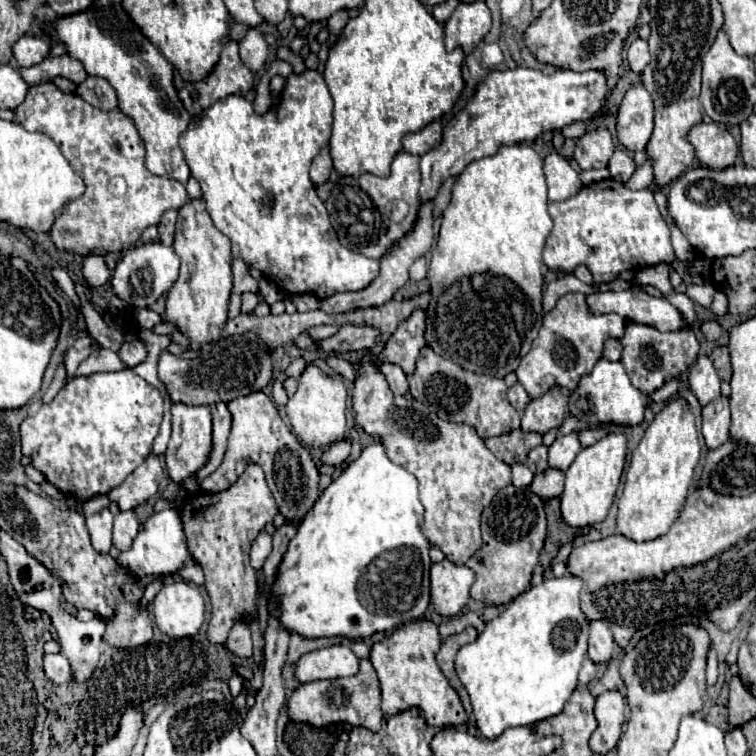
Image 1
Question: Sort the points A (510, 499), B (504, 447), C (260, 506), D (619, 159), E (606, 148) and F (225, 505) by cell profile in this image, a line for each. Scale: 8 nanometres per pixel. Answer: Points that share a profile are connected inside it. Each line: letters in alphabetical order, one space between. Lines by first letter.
A
B
C F
D
E

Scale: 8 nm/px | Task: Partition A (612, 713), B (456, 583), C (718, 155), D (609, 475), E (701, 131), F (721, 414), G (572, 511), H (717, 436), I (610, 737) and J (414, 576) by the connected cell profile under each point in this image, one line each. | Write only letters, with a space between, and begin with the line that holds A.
A I
B
C E
D G
F H
J

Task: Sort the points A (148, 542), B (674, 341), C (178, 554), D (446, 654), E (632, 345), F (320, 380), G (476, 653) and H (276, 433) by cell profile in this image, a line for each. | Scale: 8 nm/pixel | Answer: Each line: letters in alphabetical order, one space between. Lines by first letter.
A C
B E
D
F
G
H

